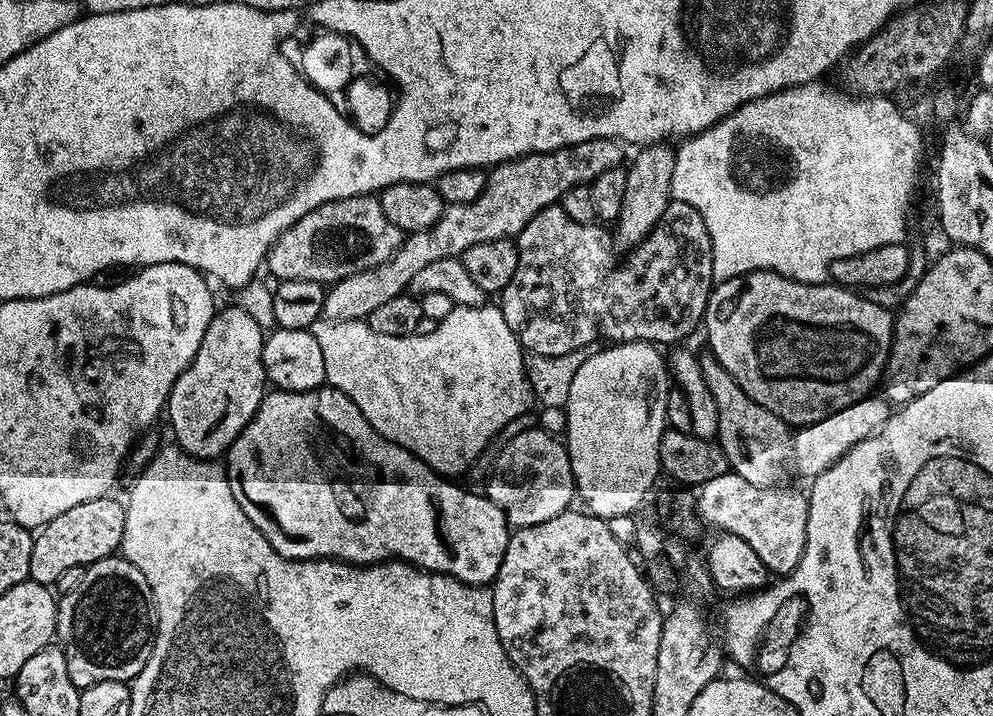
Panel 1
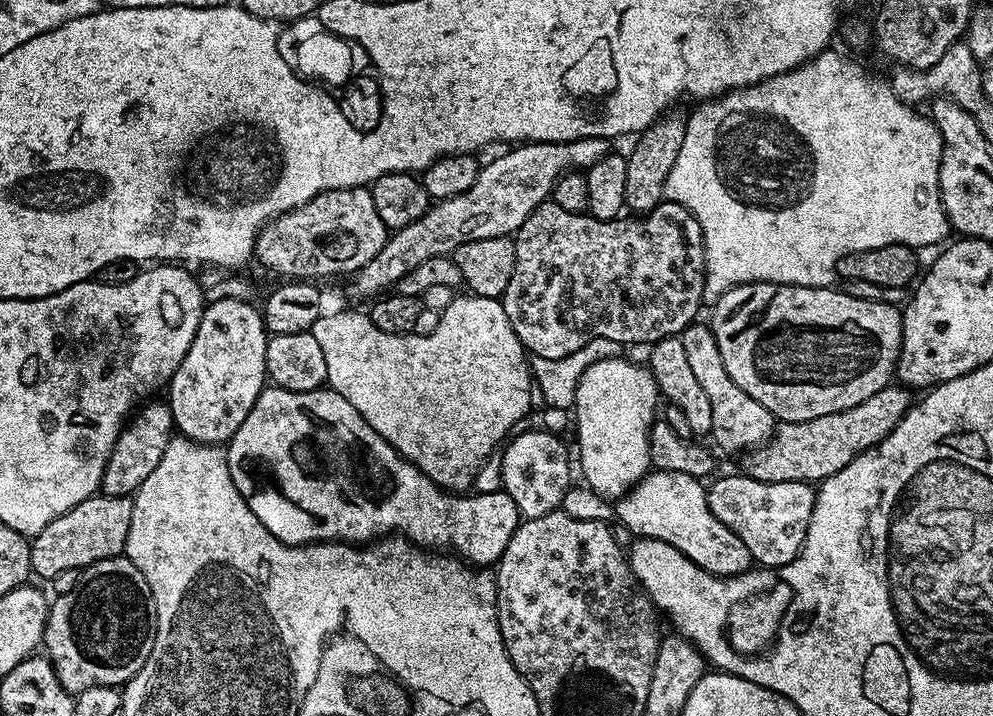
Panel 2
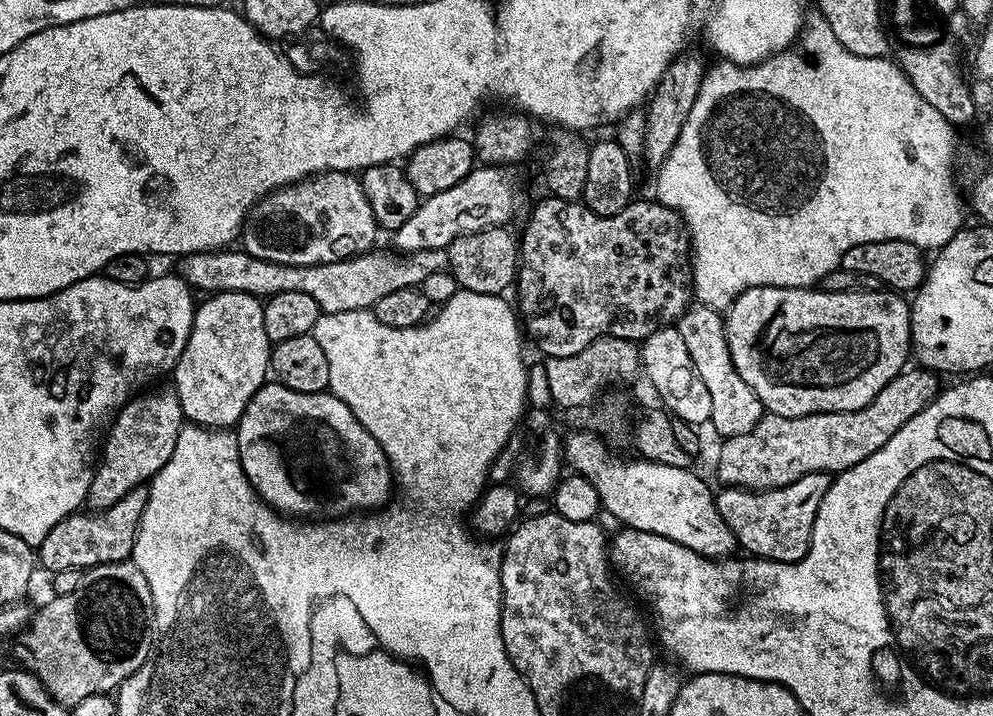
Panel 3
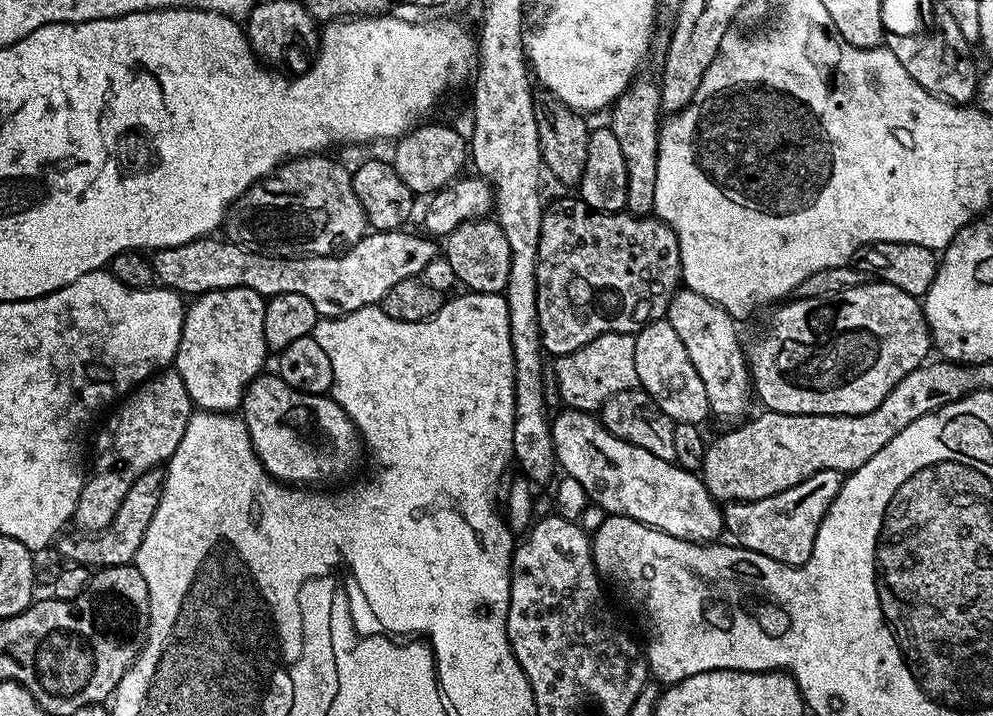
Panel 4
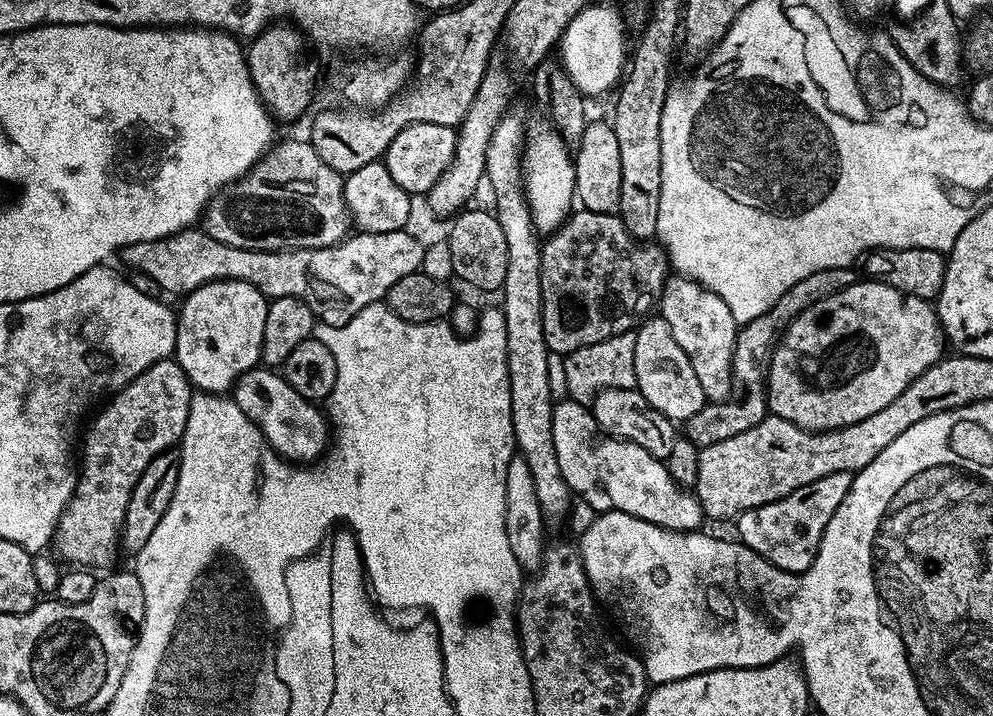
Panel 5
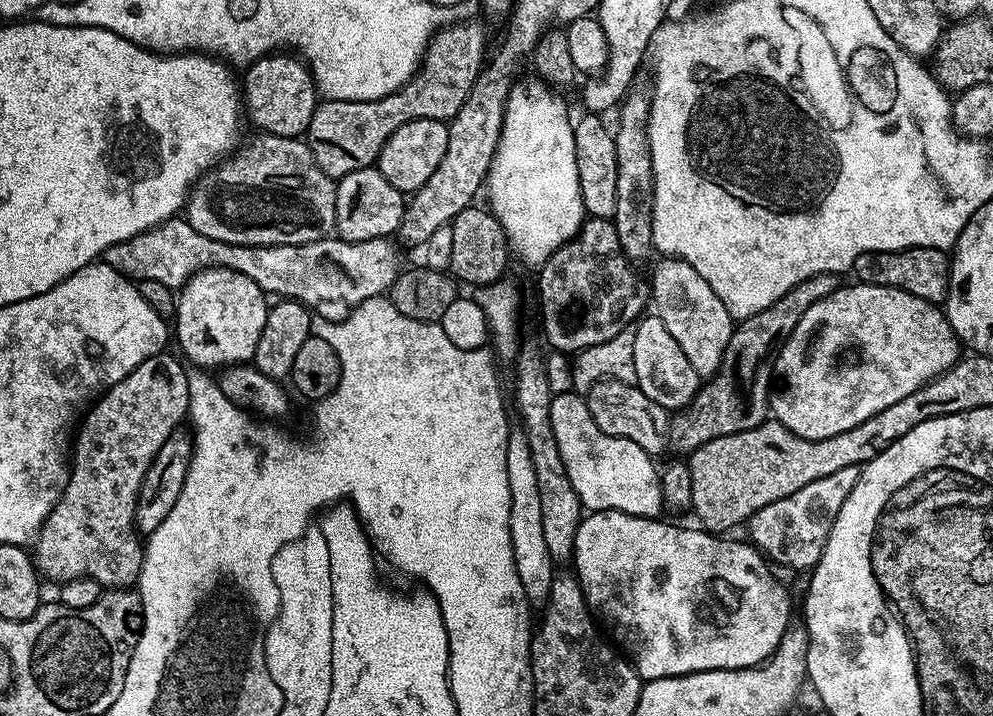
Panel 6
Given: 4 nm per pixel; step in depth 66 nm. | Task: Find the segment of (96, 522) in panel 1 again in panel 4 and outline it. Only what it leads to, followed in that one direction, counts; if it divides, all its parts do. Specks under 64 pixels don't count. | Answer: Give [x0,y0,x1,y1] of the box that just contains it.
[58,467,164,570]

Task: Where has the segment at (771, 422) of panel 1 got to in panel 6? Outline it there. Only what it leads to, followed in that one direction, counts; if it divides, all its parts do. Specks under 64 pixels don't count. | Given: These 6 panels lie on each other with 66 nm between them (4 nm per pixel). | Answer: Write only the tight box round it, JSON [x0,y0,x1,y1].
[650,258,734,378]

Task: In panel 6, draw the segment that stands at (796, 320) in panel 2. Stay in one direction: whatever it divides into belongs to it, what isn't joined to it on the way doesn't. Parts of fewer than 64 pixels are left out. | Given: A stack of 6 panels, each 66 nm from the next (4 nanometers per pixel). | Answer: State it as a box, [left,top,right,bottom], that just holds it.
[770,282,962,440]

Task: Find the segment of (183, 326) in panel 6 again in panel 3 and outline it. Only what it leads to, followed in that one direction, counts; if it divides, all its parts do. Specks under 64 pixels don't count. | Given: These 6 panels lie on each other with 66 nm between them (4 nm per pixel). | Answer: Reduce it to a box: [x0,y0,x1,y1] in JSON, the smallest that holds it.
[174,292,270,429]

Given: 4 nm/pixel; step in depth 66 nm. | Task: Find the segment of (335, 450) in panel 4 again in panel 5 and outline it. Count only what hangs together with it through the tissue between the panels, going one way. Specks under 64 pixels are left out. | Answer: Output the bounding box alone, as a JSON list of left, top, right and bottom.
[230,366,330,462]

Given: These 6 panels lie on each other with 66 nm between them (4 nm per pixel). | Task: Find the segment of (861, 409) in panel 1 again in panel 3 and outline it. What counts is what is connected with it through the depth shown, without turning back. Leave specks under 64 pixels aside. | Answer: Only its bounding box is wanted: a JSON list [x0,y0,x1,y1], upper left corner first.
[716,366,942,490]

